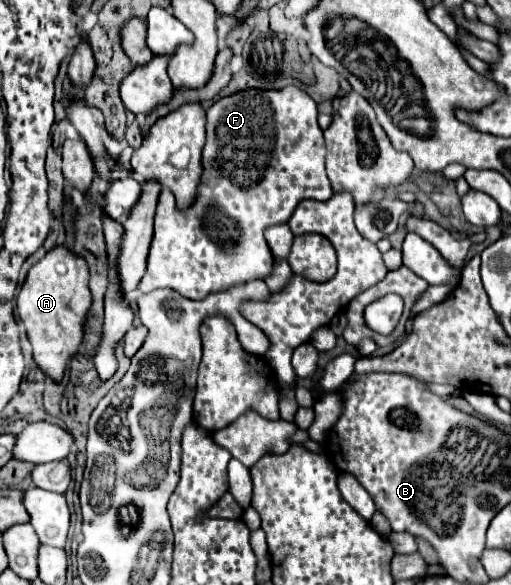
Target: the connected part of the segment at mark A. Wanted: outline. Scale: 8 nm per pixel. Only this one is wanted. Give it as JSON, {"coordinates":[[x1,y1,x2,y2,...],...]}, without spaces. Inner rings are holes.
{"coordinates":[[56,247,50,253,46,253,44,259,40,259,30,271,28,277,21,285,16,296,17,310,20,311,20,319,28,339,32,343,32,355,38,367,52,377,54,381,60,381,64,375,64,369,68,361,74,357,82,343,82,325,86,319,86,313,92,305,92,295,88,289,88,265,84,259,76,257,66,247],[56,263,66,263,68,271,60,275,56,271]]}

